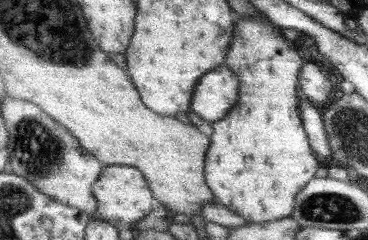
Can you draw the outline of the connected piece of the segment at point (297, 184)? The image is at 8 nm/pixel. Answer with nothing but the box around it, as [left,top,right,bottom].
[206,18,325,223]

